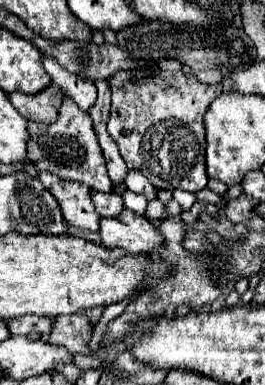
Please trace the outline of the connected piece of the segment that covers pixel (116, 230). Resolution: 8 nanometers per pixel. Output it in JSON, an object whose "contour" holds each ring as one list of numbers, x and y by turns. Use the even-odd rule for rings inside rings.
{"contour":[[125,209,119,217,101,219,103,247,125,249,133,255,151,255,165,245,163,235,143,215]]}

